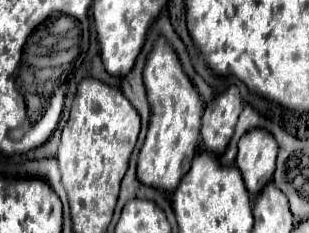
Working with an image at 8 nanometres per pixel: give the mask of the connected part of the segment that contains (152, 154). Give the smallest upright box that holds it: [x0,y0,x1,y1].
[137,38,203,192]

